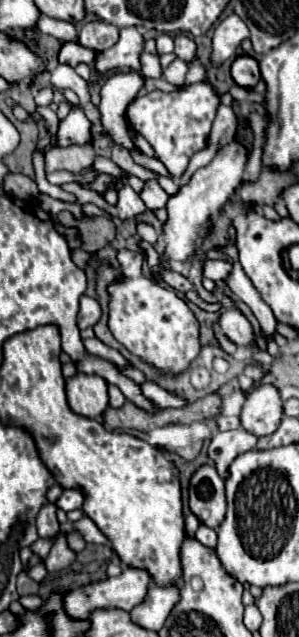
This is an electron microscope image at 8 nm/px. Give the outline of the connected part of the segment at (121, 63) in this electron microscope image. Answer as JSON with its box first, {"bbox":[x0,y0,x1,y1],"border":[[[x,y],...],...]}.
{"bbox":[96,26,144,78],"border":[[[128,26],[120,30],[120,40],[114,44],[114,48],[108,48],[106,52],[100,54],[96,68],[100,78],[104,78],[112,70],[120,68],[132,68],[140,70],[142,68],[142,50],[144,50],[144,38],[138,32],[136,26]]]}

